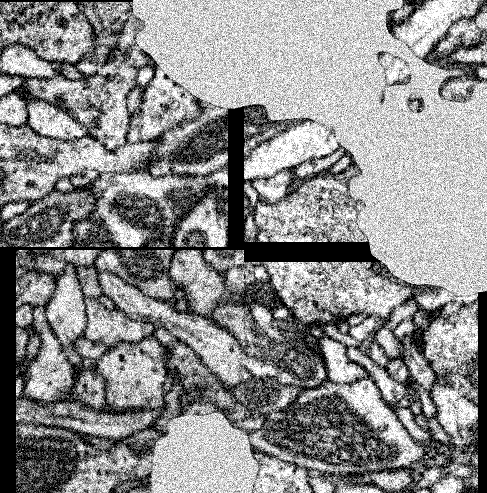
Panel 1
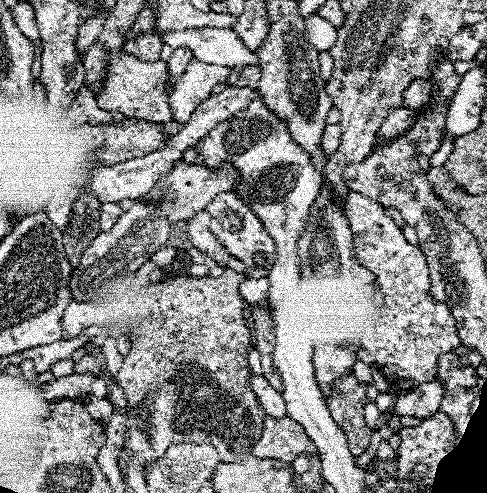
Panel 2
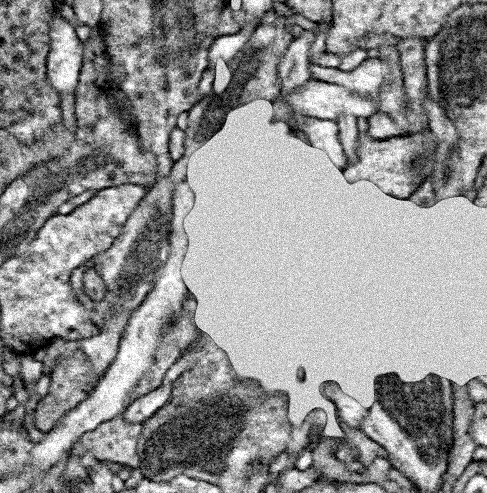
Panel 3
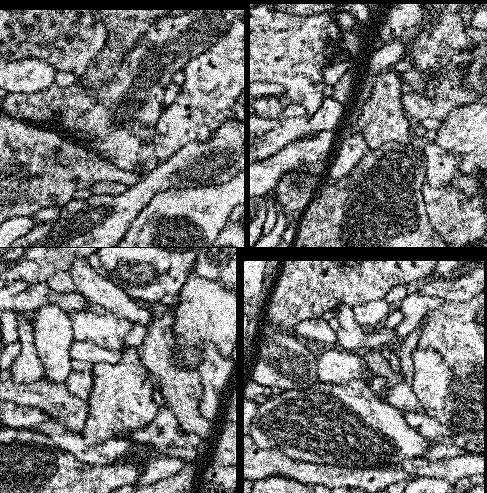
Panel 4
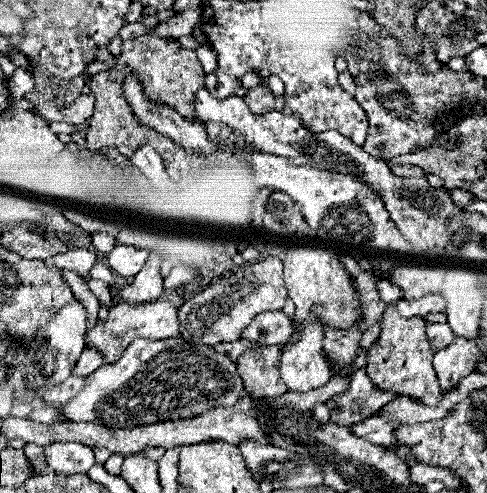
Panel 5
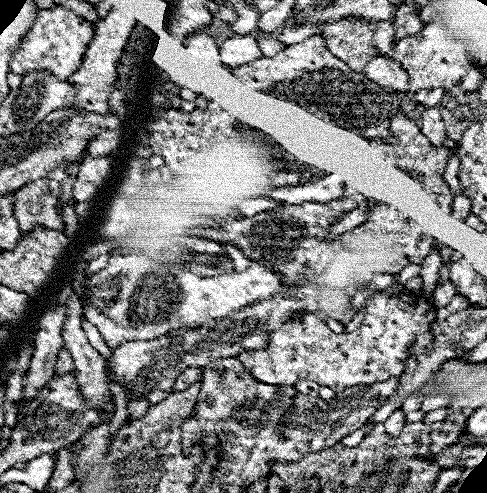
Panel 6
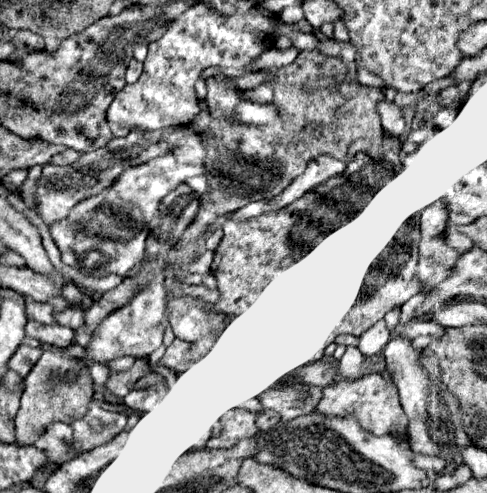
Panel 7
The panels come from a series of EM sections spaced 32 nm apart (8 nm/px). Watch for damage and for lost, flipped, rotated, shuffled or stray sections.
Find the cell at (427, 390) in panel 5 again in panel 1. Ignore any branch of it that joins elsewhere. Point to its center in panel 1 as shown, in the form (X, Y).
(135, 374)

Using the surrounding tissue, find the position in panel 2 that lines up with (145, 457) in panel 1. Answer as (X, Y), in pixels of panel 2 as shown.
(60, 73)

